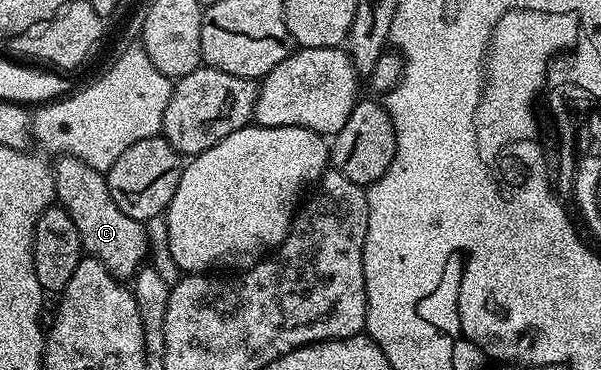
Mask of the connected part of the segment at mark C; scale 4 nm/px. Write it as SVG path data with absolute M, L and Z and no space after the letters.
M70 153L53 164L54 193L57 202L72 217L80 233L83 252L91 259L98 259L117 279L129 280L139 267L147 262L146 250L150 239L146 236L143 220L120 213L116 201L108 193L103 172L92 169L77 154Z

